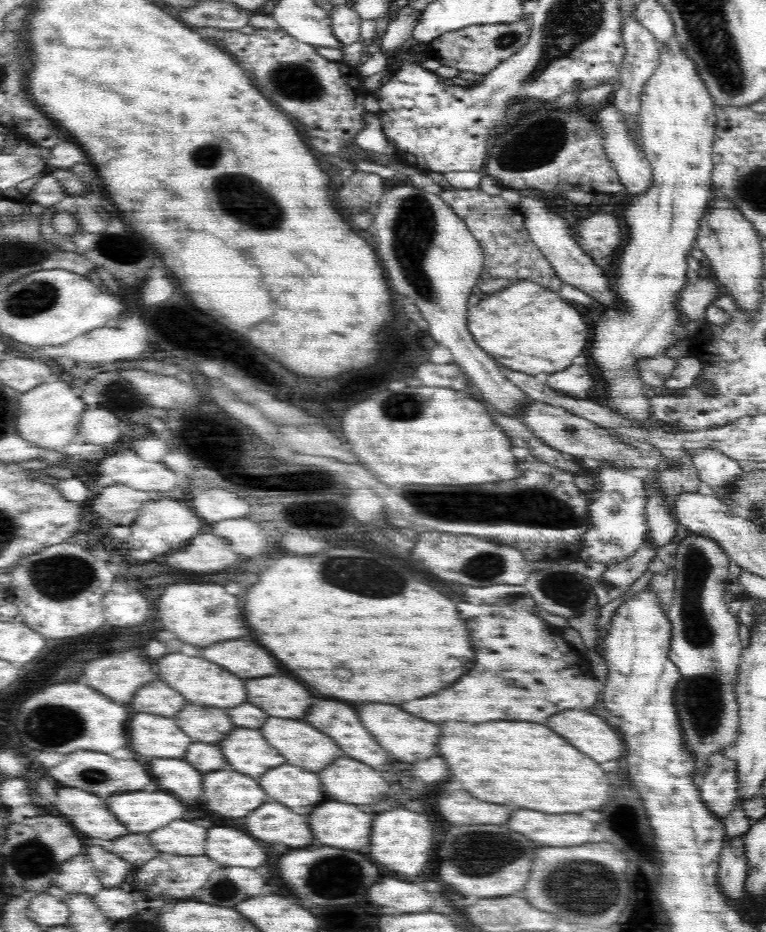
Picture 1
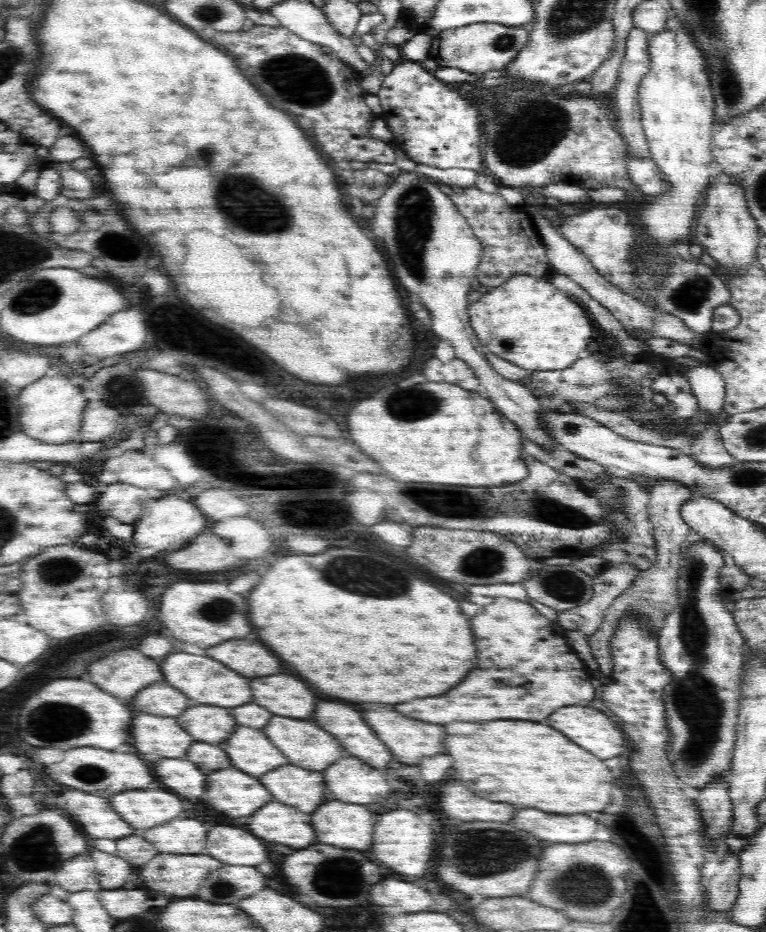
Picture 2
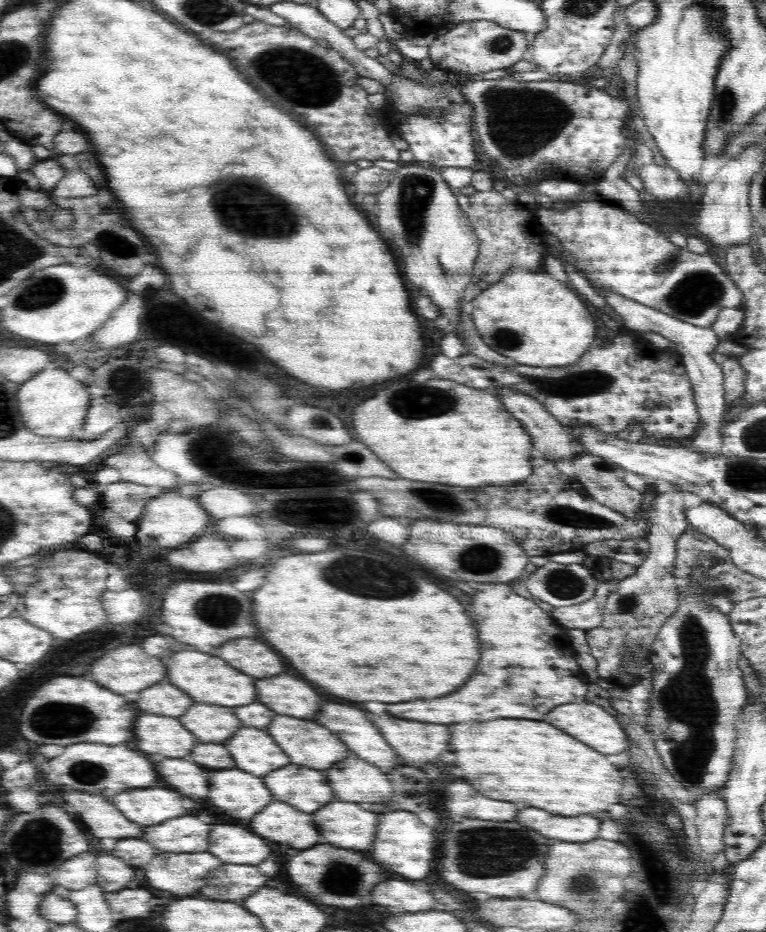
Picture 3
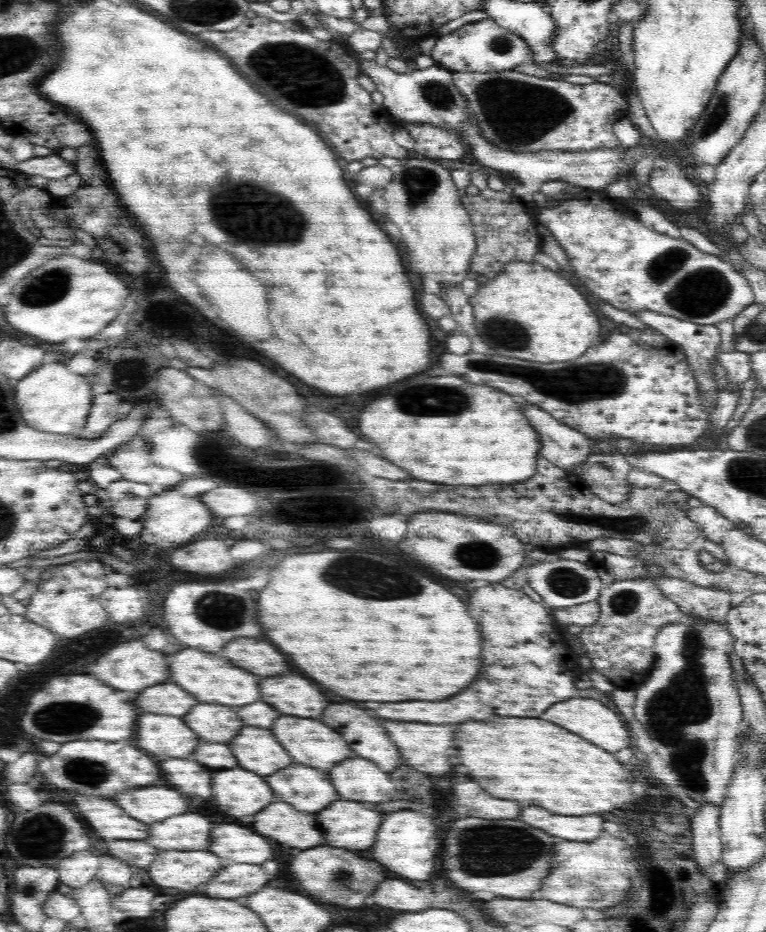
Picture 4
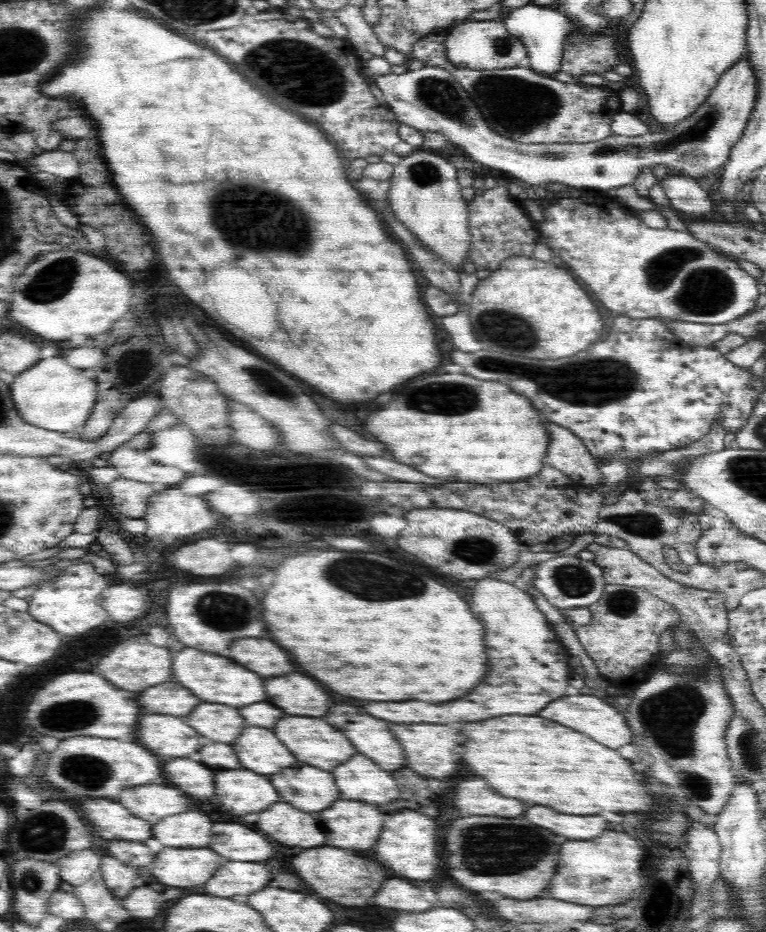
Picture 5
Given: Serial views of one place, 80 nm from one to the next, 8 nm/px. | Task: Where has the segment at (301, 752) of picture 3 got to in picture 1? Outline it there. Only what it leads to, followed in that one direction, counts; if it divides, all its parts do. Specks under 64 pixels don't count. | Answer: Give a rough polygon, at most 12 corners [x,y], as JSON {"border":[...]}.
{"border":[[268,718],[260,732],[288,764],[318,772],[342,748],[306,722]]}

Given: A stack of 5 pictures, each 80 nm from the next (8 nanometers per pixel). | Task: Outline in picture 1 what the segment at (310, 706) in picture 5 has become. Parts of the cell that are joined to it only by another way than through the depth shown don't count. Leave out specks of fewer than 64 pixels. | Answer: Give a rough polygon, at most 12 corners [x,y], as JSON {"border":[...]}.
{"border":[[288,676],[246,682],[248,702],[300,718],[318,702]]}

